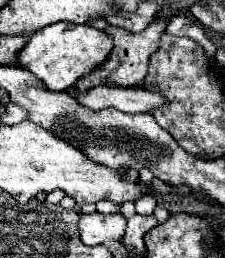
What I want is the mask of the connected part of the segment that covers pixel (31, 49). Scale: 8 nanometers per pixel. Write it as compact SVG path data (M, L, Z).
M58 22L50 24L38 34L32 34L28 44L18 52L18 64L26 70L30 70L44 86L50 90L68 90L76 84L76 80L84 74L88 74L92 68L102 64L112 50L110 38L88 24L70 24L70 22Z

